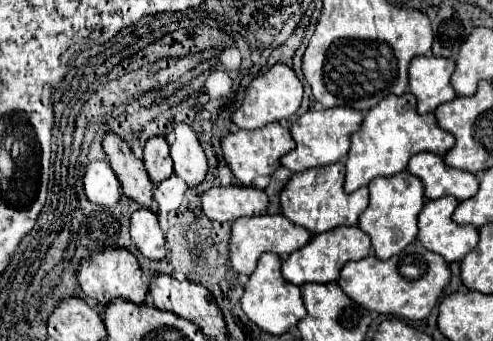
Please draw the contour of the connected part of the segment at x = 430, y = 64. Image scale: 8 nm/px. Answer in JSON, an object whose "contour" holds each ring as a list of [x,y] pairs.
{"contour":[[[415,56],[409,66],[409,90],[417,98],[417,112],[435,112],[457,94],[449,84],[455,62],[435,56]]]}

